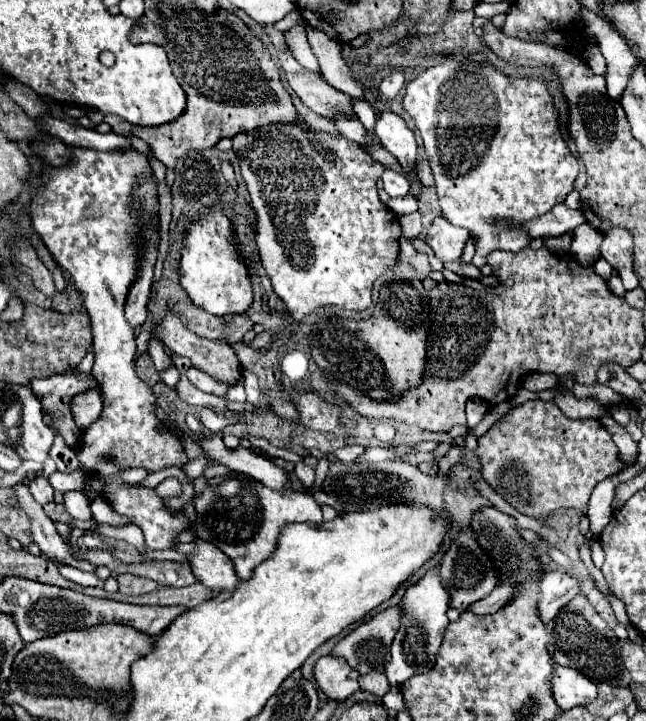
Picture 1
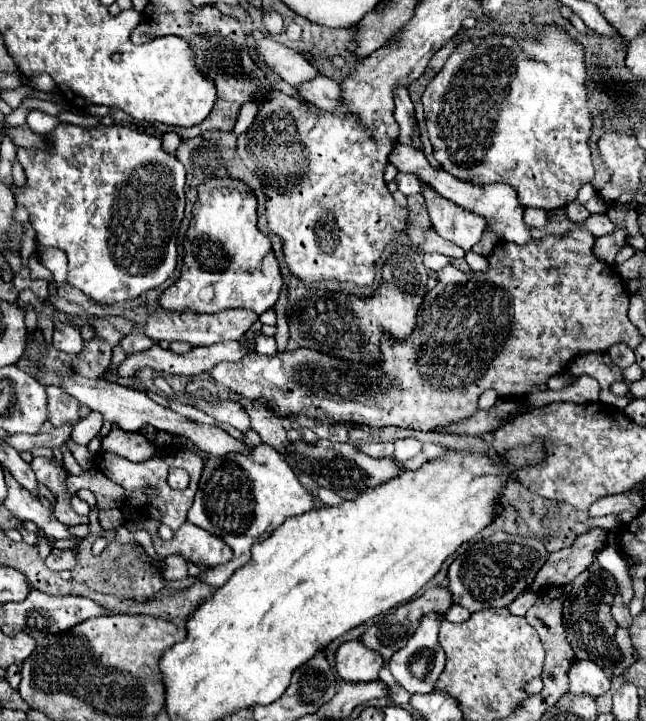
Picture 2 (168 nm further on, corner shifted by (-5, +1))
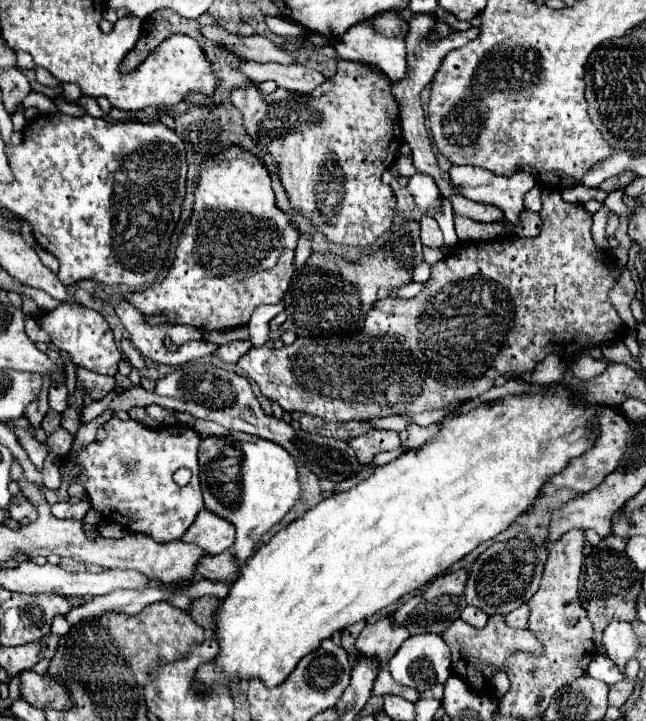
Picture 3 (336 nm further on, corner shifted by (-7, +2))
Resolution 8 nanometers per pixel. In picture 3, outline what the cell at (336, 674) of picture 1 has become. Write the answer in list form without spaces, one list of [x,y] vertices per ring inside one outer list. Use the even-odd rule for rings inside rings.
[[[393,615],[381,617],[373,625],[365,625],[357,639],[357,649],[365,657],[379,659],[379,663],[387,665],[387,661],[395,655],[395,651],[401,647],[401,643],[409,637],[409,631],[405,627],[395,627]]]

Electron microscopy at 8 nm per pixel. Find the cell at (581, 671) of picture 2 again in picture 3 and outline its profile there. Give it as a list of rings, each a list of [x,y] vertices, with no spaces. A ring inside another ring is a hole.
[[[597,655],[591,663],[589,663],[589,669],[587,673],[599,681],[605,681],[607,685],[613,685],[613,683],[619,683],[623,679],[623,673],[619,671],[619,667],[609,659],[609,657],[601,657]]]

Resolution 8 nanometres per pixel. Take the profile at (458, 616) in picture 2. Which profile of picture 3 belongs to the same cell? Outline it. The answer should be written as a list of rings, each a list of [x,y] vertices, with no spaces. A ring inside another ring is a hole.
[[[469,605],[469,607],[461,613],[461,619],[463,619],[465,623],[469,623],[471,627],[485,627],[489,617],[487,617],[483,611],[479,611],[479,609],[475,609],[475,607]]]

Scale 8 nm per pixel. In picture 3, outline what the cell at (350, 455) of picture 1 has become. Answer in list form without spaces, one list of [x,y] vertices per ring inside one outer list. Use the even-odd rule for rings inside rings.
[[[373,429],[373,431],[365,433],[365,435],[359,435],[359,437],[349,439],[349,445],[355,451],[359,463],[365,465],[365,463],[369,463],[381,451],[397,449],[401,445],[401,439],[399,439],[399,435],[395,431]]]

